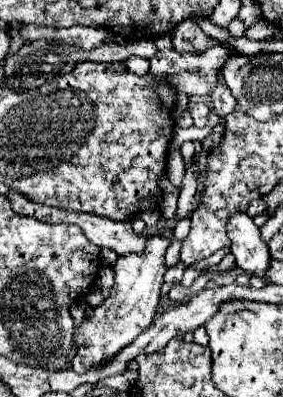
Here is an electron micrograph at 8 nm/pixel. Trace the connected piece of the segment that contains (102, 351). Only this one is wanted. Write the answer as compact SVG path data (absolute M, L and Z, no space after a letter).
M151 238L147 242L145 254L127 254L113 264L115 270L115 284L111 288L109 298L97 308L93 308L93 316L79 324L79 332L75 336L75 344L79 346L71 366L73 372L85 374L99 366L105 366L111 358L115 358L125 346L129 346L143 330L149 328L157 304L159 304L159 290L165 276L165 250L171 242L163 238Z

